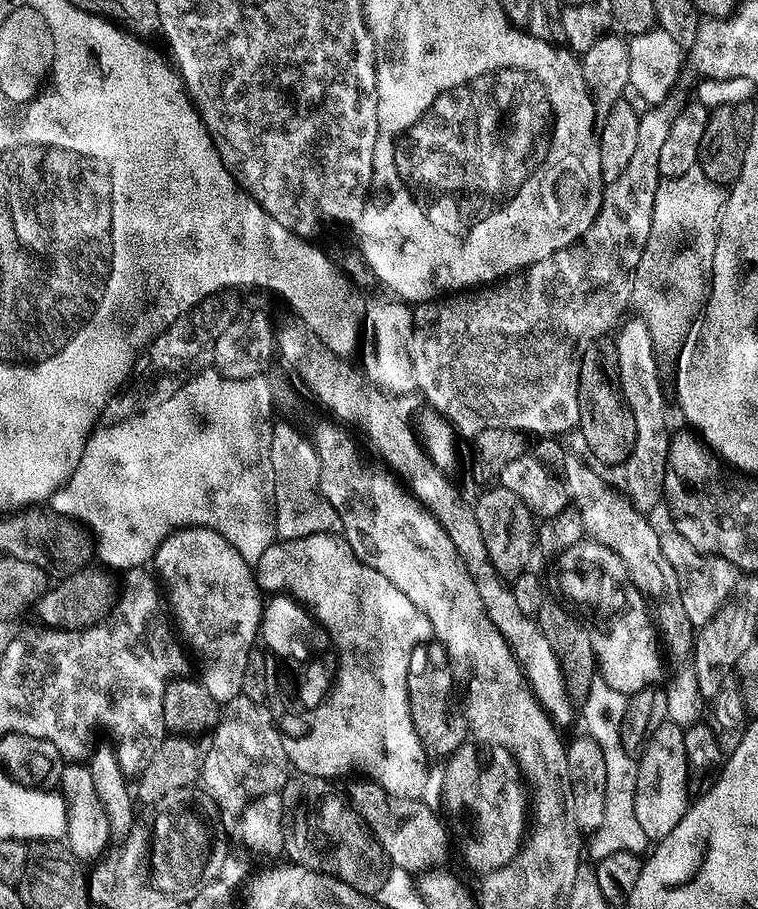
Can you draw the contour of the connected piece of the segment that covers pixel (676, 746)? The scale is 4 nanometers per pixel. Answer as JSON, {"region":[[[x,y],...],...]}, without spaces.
{"region":[[[661,722],[653,727],[644,746],[644,753],[635,765],[636,789],[634,814],[650,842],[666,839],[670,830],[682,822],[690,803],[688,794],[688,767],[684,729],[671,722]]]}

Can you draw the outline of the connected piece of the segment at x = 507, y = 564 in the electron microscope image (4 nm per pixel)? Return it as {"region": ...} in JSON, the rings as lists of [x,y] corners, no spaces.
{"region":[[[499,486],[488,488],[480,497],[474,501],[474,509],[477,518],[478,531],[482,534],[482,542],[486,548],[488,561],[493,564],[494,570],[500,577],[515,578],[529,567],[528,559],[532,556],[532,548],[534,552],[534,517],[525,504],[518,498],[514,498],[514,494],[510,494],[510,490]]]}

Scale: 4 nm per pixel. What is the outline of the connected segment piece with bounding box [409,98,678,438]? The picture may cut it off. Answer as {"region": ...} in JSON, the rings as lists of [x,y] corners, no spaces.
{"region":[[[669,98],[641,115],[638,147],[629,165],[605,187],[596,220],[575,244],[491,286],[415,305],[413,332],[409,338],[415,387],[420,387],[421,394],[428,399],[427,407],[444,417],[461,437],[475,438],[487,428],[512,428],[521,434],[537,432],[535,435],[540,438],[560,438],[563,432],[571,428],[573,431],[579,425],[578,386],[582,358],[595,340],[607,337],[621,323],[623,312],[632,304],[638,262],[650,238],[654,194],[658,194],[662,179],[658,157],[678,111],[674,101]]]}

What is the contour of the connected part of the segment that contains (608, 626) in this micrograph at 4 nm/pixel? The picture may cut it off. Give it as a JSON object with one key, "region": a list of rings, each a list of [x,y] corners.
{"region":[[[651,611],[592,612],[586,617],[586,624],[590,629],[598,676],[606,682],[606,686],[631,694],[661,683],[660,675],[664,672],[664,664],[660,661],[662,644]]]}

